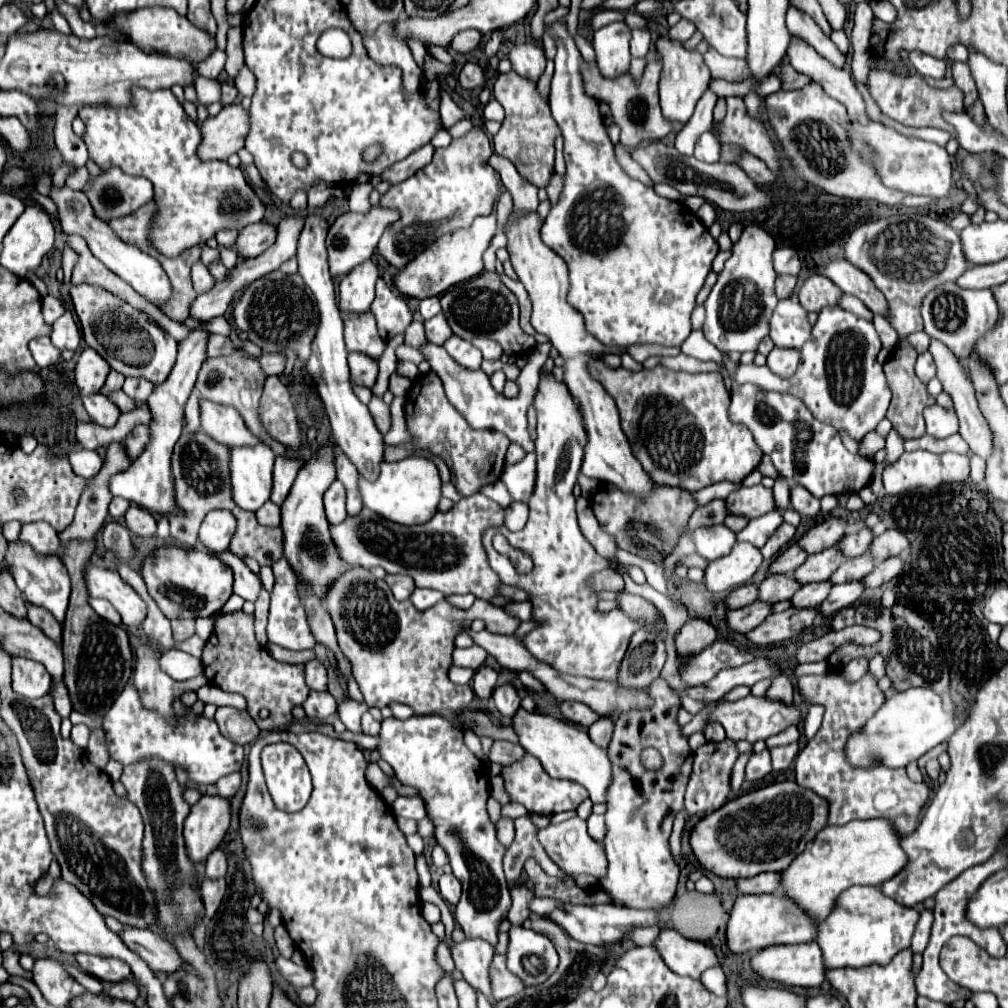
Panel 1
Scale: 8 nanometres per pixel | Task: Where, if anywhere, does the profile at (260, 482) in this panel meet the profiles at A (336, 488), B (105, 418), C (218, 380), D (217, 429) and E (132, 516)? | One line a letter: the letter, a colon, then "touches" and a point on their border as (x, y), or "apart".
A: apart
B: apart
C: touches (269, 448)
D: touches (246, 445)
E: apart

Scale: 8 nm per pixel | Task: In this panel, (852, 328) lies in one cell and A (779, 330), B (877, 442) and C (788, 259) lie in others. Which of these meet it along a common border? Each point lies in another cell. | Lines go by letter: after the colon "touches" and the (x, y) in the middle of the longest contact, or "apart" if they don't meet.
A: touches (810, 339)
B: touches (866, 434)
C: apart

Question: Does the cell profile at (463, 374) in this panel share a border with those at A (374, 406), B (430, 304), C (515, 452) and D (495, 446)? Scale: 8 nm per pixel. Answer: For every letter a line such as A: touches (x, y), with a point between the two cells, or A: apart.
A: apart
B: apart
C: touches (519, 445)
D: touches (461, 412)

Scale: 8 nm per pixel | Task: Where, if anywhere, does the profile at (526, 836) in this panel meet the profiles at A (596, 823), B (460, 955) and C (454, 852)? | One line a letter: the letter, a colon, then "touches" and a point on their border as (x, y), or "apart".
A: apart
B: apart
C: touches (503, 868)

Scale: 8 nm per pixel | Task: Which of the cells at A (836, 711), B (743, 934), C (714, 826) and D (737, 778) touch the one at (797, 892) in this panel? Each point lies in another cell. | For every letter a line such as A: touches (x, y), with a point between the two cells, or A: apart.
A: touches (868, 819)
B: touches (799, 907)
C: touches (804, 849)
D: apart

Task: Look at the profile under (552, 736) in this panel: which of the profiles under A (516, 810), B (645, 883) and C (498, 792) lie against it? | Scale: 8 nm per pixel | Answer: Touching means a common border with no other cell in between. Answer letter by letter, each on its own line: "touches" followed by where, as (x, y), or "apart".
A: apart
B: touches (611, 774)
C: apart

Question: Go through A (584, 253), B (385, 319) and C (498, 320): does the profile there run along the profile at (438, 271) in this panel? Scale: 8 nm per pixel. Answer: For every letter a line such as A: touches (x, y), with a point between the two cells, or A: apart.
A: apart
B: touches (397, 291)
C: touches (461, 282)

